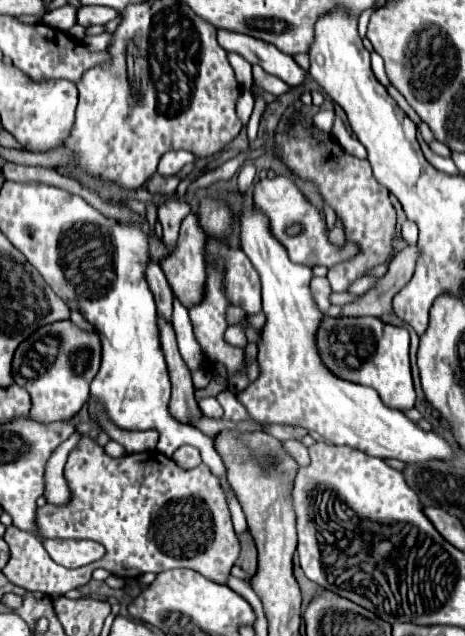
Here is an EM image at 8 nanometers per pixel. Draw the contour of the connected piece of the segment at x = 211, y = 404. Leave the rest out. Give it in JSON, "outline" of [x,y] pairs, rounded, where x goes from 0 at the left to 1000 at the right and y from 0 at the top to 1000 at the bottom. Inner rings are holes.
{"outline":[[[458,623],[437,626],[437,629],[428,632],[428,642],[432,642],[432,648],[437,648],[441,654],[449,654],[449,657],[475,657],[475,654],[480,654],[480,642],[475,642],[475,635],[471,635]]]}

